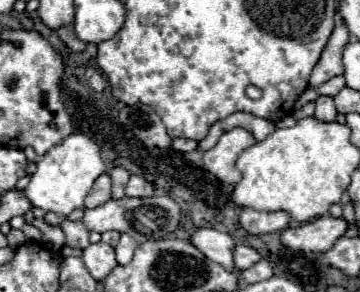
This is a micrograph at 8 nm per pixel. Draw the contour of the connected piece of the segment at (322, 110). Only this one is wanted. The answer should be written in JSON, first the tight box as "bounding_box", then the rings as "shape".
{"bounding_box":[314,96,338,122],"shape":[[[320,96],[316,100],[316,112],[314,112],[314,116],[324,120],[324,122],[336,120],[338,112],[336,112],[336,104],[334,104],[334,96]]]}

